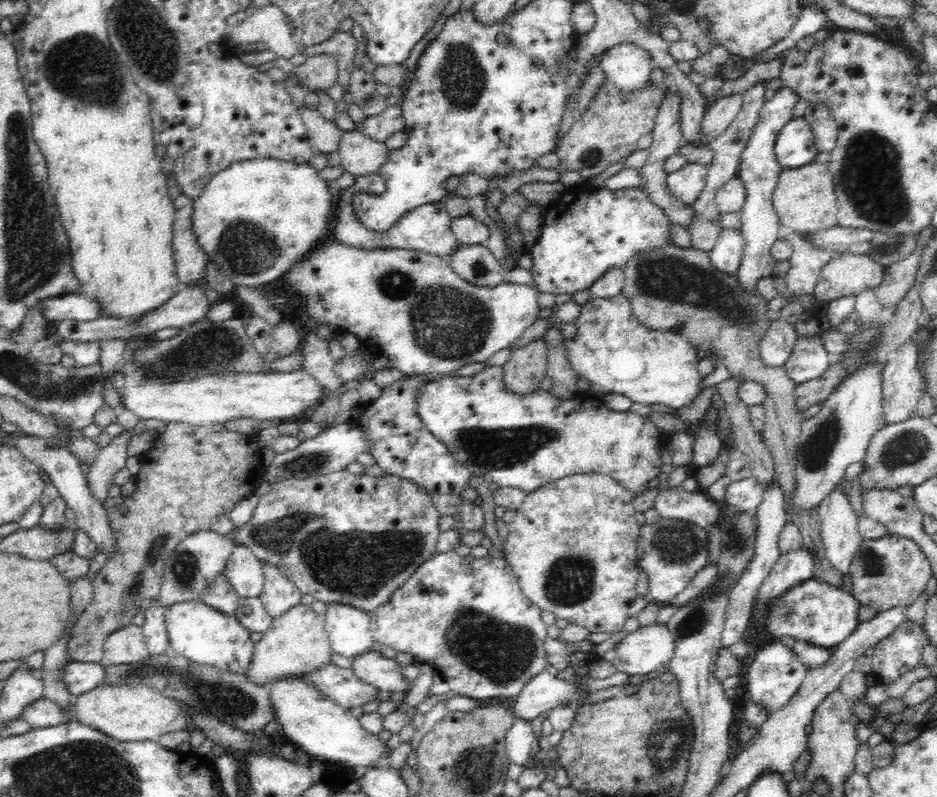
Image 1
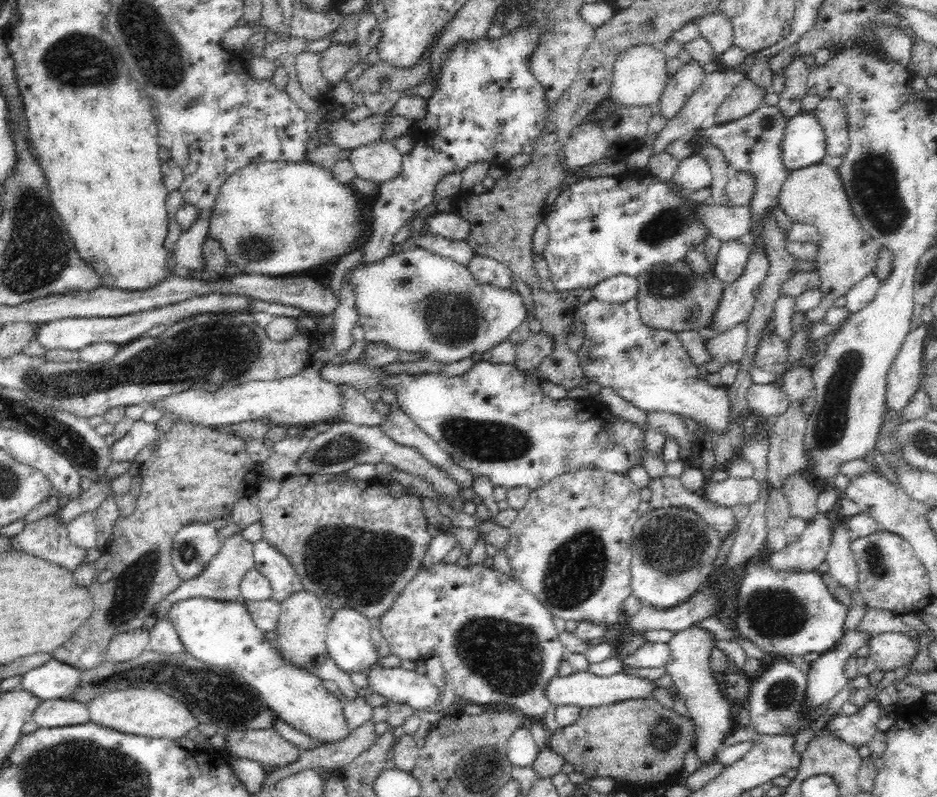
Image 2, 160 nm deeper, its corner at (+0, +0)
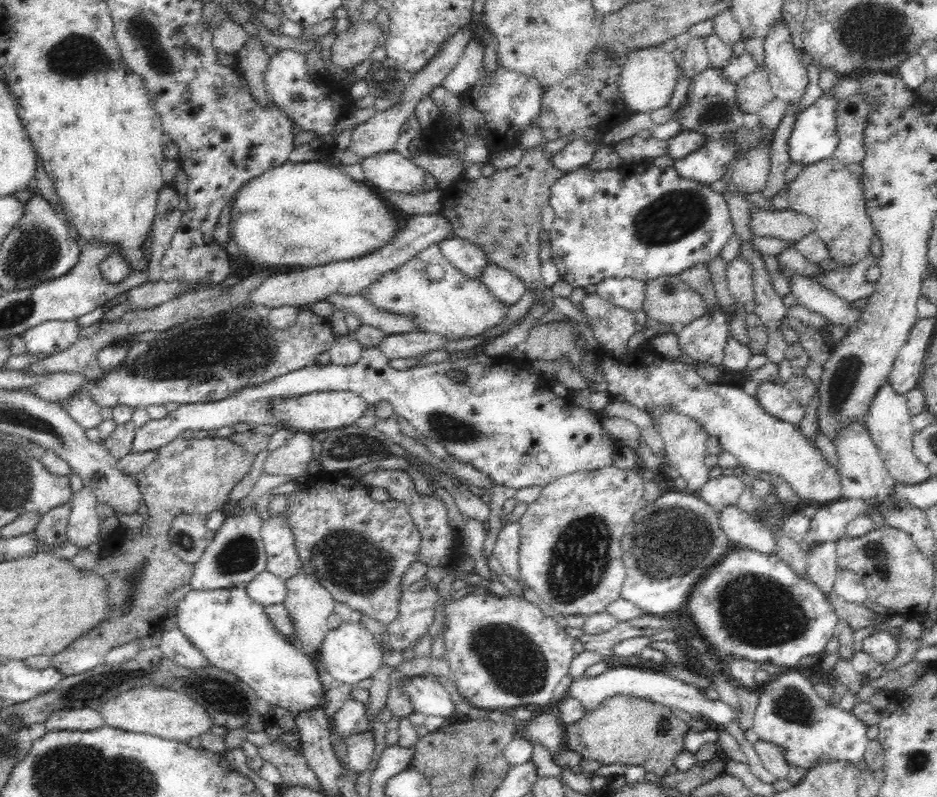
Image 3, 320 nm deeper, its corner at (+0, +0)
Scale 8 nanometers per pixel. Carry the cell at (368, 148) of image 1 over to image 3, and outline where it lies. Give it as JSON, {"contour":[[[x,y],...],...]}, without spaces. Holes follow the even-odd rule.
{"contour":[[[395,150],[360,159],[365,183],[373,188],[415,195],[424,190],[424,169]]]}

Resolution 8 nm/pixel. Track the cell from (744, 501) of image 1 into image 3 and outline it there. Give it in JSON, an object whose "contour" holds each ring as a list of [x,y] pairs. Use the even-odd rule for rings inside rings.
{"contour":[[[738,473],[732,475],[720,475],[712,478],[698,491],[700,498],[713,506],[717,511],[730,505],[736,505],[742,494],[744,483]]]}

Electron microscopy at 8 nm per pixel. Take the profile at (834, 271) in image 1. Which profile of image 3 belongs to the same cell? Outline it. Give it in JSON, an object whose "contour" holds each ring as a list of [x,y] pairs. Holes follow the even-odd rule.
{"contour":[[[832,156],[806,165],[787,187],[788,208],[812,219],[814,231],[828,245],[830,258],[840,264],[838,267],[852,266],[870,253],[875,230],[866,211],[864,183],[844,163]]]}

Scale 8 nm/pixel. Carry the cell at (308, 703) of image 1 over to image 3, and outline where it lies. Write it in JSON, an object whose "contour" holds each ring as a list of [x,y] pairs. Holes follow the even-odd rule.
{"contour":[[[245,585],[232,588],[189,591],[174,612],[178,618],[179,629],[186,638],[204,653],[208,664],[235,674],[243,683],[256,691],[256,694],[269,705],[280,706],[296,716],[299,712],[316,708],[326,703],[324,688],[318,679],[318,671],[312,659],[286,640],[282,633],[272,625],[264,611],[264,605],[254,602]]]}

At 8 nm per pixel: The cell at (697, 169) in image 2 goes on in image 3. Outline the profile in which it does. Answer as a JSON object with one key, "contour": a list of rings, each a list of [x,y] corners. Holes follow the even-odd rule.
{"contour":[[[710,65],[706,70],[696,73],[691,78],[690,88],[686,94],[686,103],[676,113],[676,122],[682,131],[699,132],[705,136],[705,143],[684,158],[678,159],[673,167],[682,178],[696,180],[704,184],[712,184],[724,176],[736,159],[738,143],[730,139],[728,134],[742,128],[746,113],[740,109],[736,101],[736,86],[726,81],[722,69]]]}

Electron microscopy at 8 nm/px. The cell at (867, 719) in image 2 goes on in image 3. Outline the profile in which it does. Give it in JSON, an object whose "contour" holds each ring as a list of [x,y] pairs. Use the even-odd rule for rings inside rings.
{"contour":[[[790,668],[759,687],[761,695],[755,709],[752,730],[758,740],[775,744],[786,751],[787,766],[812,769],[831,761],[858,765],[869,743],[866,726],[856,715],[831,705],[821,698],[803,669]]]}

